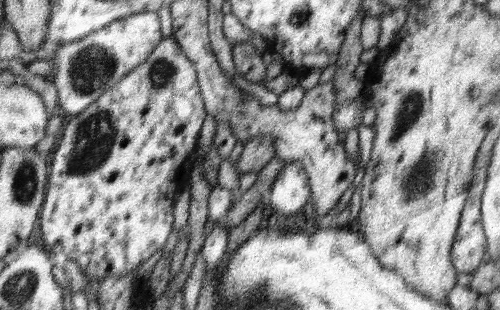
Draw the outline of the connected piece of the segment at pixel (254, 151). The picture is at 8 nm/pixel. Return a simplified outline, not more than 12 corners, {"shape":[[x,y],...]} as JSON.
{"shape":[[273,137],[245,143],[237,173],[258,172],[276,155]]}

